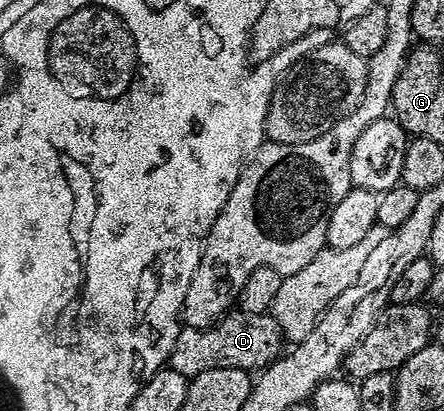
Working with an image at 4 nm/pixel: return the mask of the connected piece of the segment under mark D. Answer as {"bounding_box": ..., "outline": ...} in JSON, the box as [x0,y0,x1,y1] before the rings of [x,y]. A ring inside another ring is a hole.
{"bounding_box":[167,309,283,377],"outline":[[[234,309],[220,323],[211,327],[182,326],[167,365],[175,369],[175,373],[183,373],[187,377],[216,367],[257,373],[282,354],[281,343],[283,344],[281,326],[271,313],[249,313]]]}

